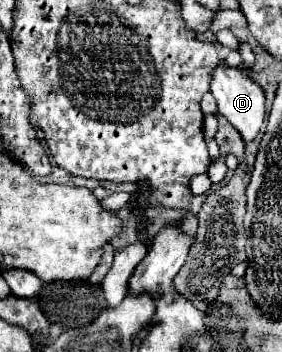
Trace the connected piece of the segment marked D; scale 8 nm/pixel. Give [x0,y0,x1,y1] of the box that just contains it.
[211,63,265,143]

